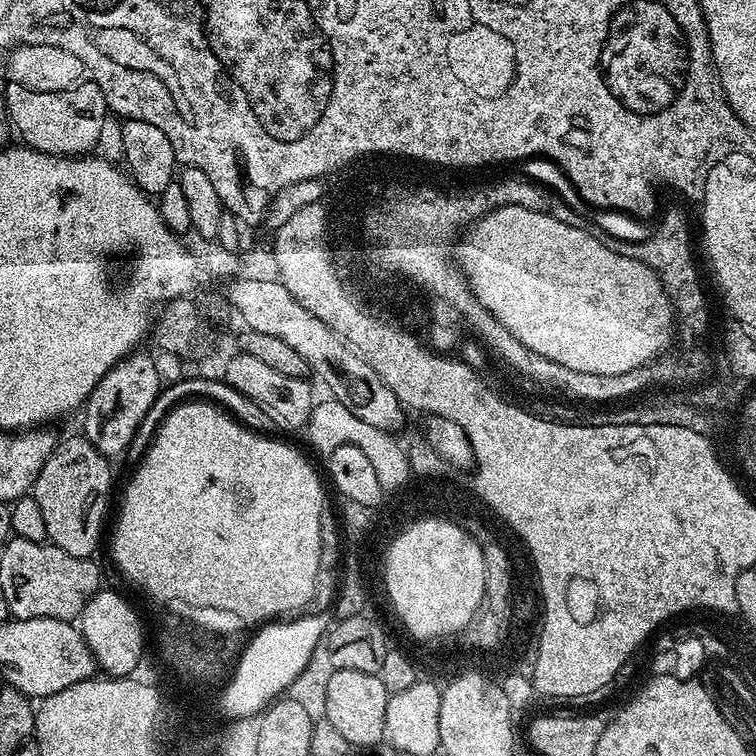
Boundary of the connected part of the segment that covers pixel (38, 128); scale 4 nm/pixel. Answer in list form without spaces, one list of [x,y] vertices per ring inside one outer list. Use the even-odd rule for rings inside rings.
[[[87,82],[76,90],[62,93],[42,93],[24,85],[9,83],[2,106],[8,112],[11,127],[27,147],[51,156],[80,158],[91,153],[104,132],[104,115],[109,115],[108,103],[95,82]]]

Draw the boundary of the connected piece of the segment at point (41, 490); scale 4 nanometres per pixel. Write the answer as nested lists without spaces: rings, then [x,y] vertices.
[[[76,434],[69,440],[61,439],[57,443],[32,487],[30,495],[38,502],[38,510],[42,510],[48,540],[66,550],[66,554],[74,554],[74,558],[92,558],[97,555],[96,547],[104,532],[104,515],[108,512],[108,495],[112,492],[112,468],[108,464],[111,464],[109,457],[94,450],[92,443],[85,440],[83,435]]]

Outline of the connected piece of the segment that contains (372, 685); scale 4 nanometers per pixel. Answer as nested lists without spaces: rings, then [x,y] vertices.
[[[336,670],[326,687],[324,719],[335,726],[350,746],[371,749],[385,739],[386,706],[390,695],[389,685],[380,681],[377,674],[362,674],[362,670]]]

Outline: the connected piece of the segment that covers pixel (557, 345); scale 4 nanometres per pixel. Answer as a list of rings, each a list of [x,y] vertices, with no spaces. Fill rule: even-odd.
[[[502,206],[471,225],[455,245],[454,252],[458,257],[458,267],[463,272],[464,279],[468,281],[468,288],[476,301],[492,314],[499,324],[506,326],[506,330],[510,330],[510,334],[514,334],[514,338],[518,338],[518,342],[522,342],[522,346],[526,346],[533,357],[541,356],[544,360],[552,360],[553,365],[588,369],[588,372],[596,371],[600,376],[612,376],[626,374],[628,370],[634,370],[635,367],[663,357],[660,355],[672,344],[674,309],[672,301],[668,299],[668,291],[665,290],[664,283],[657,278],[656,272],[634,258],[622,258],[614,250],[606,250],[606,246],[602,246],[602,243],[584,228],[558,222],[558,219],[549,216],[547,211],[535,212],[532,209],[523,209],[522,206]]]

